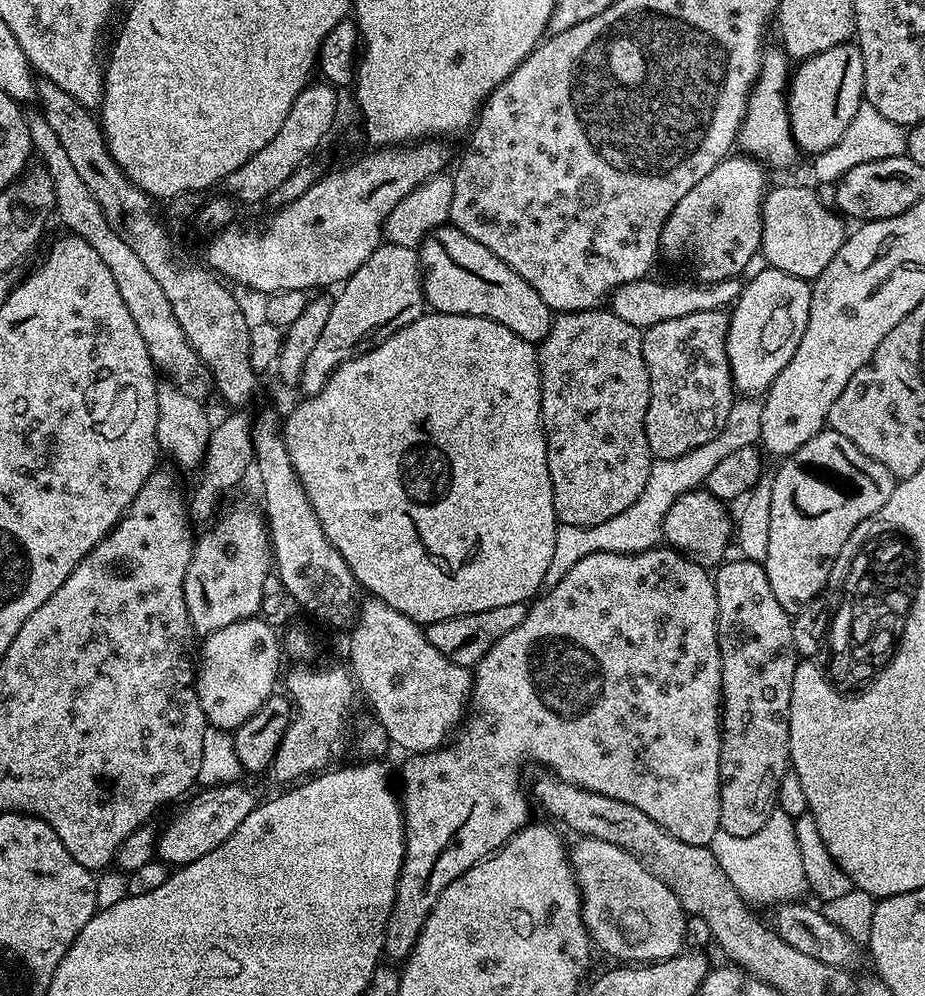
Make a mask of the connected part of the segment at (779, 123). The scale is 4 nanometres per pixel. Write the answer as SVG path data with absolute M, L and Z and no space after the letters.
M769 47L760 58L760 75L748 95L748 109L740 123L738 137L739 147L744 147L741 149L745 153L758 154L769 169L790 167L796 160L796 152L798 153L790 111L790 57L787 52L776 48Z

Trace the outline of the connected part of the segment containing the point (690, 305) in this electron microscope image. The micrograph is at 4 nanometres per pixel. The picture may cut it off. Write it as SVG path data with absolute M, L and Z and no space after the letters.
M652 279L635 280L616 288L610 297L610 311L622 318L622 322L630 322L630 326L643 330L658 326L658 322L670 322L670 318L686 318L686 314L727 309L740 297L742 287L739 279L695 282L696 284L659 284Z

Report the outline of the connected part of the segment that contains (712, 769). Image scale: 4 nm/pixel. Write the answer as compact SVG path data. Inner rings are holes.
M657 546L646 550L645 552L635 552L634 554L614 554L613 552L599 552L598 554L590 554L586 558L582 558L582 562L578 562L569 570L562 578L562 582L558 582L553 588L547 589L529 607L526 618L522 618L522 622L518 622L518 626L514 626L514 630L510 630L510 634L505 634L503 638L498 638L498 642L494 642L494 646L490 646L490 650L483 656L477 664L474 665L472 672L472 695L470 697L470 707L467 709L466 715L462 723L457 727L454 738L449 739L444 747L436 749L435 752L421 752L412 754L407 757L408 761L400 768L400 788L398 784L398 799L400 807L404 814L404 861L402 862L402 870L400 877L396 883L396 901L392 907L392 913L388 919L388 930L384 933L384 951L383 955L392 962L403 962L407 960L408 955L414 950L414 946L418 942L418 934L422 930L422 926L426 922L426 918L430 914L430 910L434 906L436 899L442 894L442 890L446 890L446 886L450 886L450 882L454 882L454 878L458 878L466 870L470 870L470 866L474 866L480 860L487 860L493 852L500 851L500 848L507 840L516 832L521 832L529 823L528 804L529 797L520 789L520 771L523 770L524 764L528 764L533 760L536 764L541 764L541 769L547 770L551 775L562 778L566 782L570 782L579 788L593 792L594 794L604 794L606 798L618 798L618 802L630 802L630 806L638 806L638 810L642 810L642 814L646 814L646 818L650 818L654 822L658 822L658 826L662 826L674 838L678 838L682 842L690 842L694 846L711 845L712 839L716 832L721 831L720 826L720 734L722 731L722 666L720 665L720 651L718 650L718 630L716 629L716 619L718 618L718 598L716 597L716 581L713 573L705 568L703 564L697 564L695 560L684 555L683 552L676 551L671 546Z

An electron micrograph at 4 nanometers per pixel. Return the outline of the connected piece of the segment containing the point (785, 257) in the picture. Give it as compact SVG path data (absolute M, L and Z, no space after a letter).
M796 184L769 187L762 206L760 252L762 260L764 256L763 263L786 274L794 274L794 278L815 282L822 270L830 266L830 258L834 258L844 245L846 235L845 217L829 208L808 188L799 188Z

